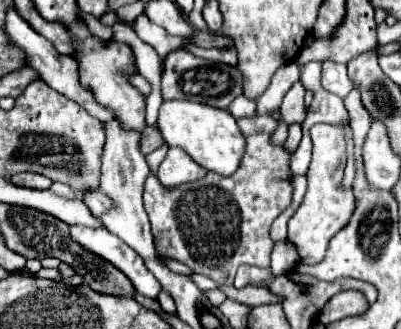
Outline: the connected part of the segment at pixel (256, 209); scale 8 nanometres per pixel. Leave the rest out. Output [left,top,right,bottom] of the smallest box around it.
[143,61,299,285]

